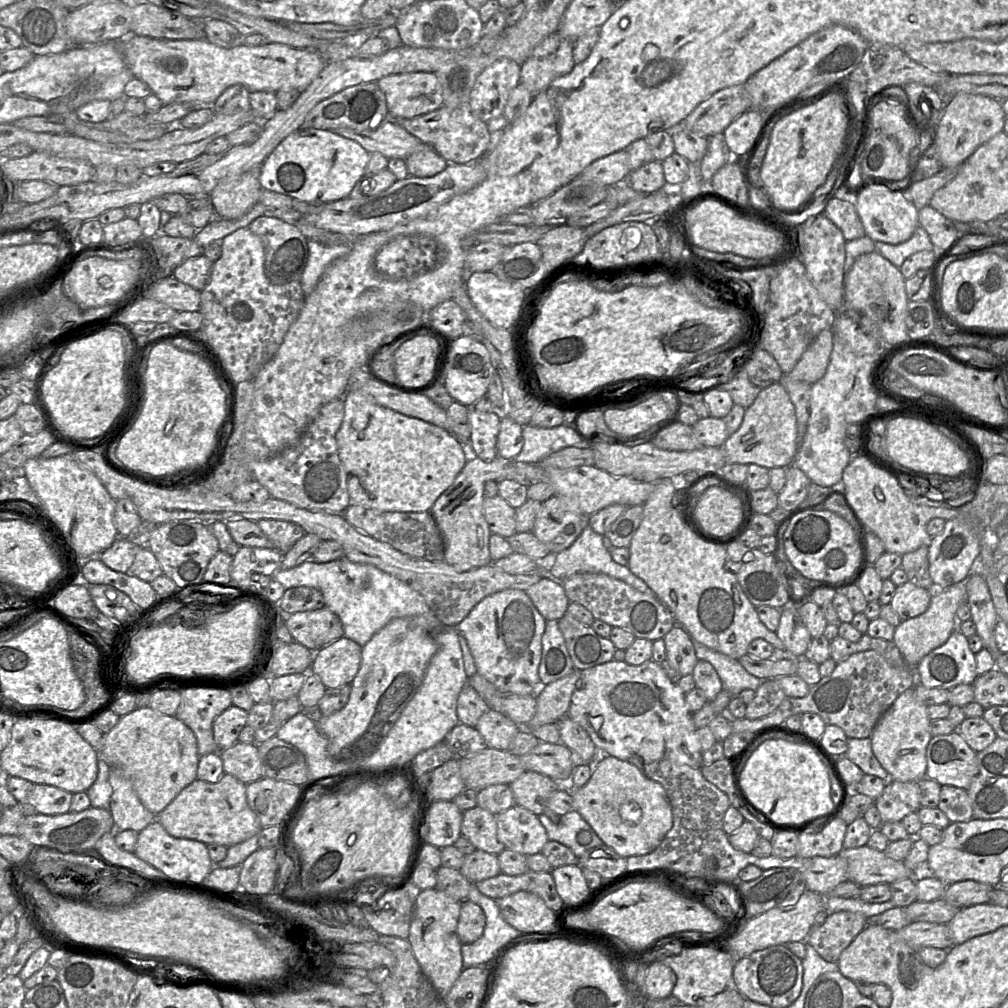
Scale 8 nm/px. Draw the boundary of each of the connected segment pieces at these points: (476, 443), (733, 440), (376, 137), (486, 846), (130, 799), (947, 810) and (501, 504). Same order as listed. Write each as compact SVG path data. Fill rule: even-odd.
M468 408L471 435L467 449L471 456L483 461L491 461L498 456L496 443L501 418L500 411L484 413Z
M774 382L762 388L745 411L742 424L725 440L722 448L726 463L756 464L768 469L789 467L799 447L795 407L786 389Z
M387 119L375 129L358 131L342 127L335 129L334 132L357 142L370 154L380 153L388 159L401 158L405 160L415 151L429 147L409 134L393 119Z
M479 806L463 812L461 834L478 850L498 855L505 849L497 837L496 816Z
M111 769L109 783L113 790L110 813L115 831L140 832L156 820L158 815L144 807L132 784L118 770Z
M943 785L938 803L940 809L951 823L968 822L973 819L973 808L967 790Z
M502 497L484 498L483 511L493 534L507 538L517 533L516 510Z

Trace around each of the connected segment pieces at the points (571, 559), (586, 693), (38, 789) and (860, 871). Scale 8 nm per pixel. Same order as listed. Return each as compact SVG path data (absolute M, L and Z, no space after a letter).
M589 525L570 547L555 554L551 560L547 562L547 575L555 580L562 581L577 573L604 573L626 582L643 593L655 595L654 591L645 581L632 573L628 566L621 565L613 560L610 552L603 544L603 535L595 532Z
M613 659L581 671L567 716L585 729L600 755L610 755L624 761L638 757L644 764L666 759L676 765L701 769L703 751L692 714L687 706L685 693L677 684L671 682L659 663L651 659L633 666Z
M36 784L27 797L27 802L35 807L39 814L54 816L70 812L73 794L60 788Z
M865 846L842 849L840 854L848 863L848 880L859 886L892 884L901 879L915 877L903 861L893 860L878 851Z

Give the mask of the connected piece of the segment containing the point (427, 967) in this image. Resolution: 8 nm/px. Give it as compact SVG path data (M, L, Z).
M437 888L422 890L414 903L408 941L426 978L440 998L444 998L458 979L463 966L462 944L457 934L461 901L457 901Z

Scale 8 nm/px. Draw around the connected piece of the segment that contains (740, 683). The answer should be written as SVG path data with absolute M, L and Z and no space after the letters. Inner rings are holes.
M694 639L693 644L698 660L705 660L715 668L722 682L722 689L731 697L737 697L745 689L756 691L763 683L764 680L748 673L737 659L712 650Z

